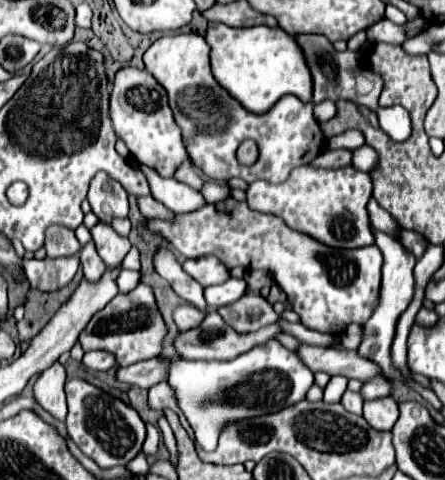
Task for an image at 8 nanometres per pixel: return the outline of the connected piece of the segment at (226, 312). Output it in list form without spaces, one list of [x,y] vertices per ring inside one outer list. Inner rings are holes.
[[[246,294],[230,306],[222,306],[218,314],[236,332],[254,332],[268,324],[274,324],[280,316],[274,312],[272,304],[260,294]]]

